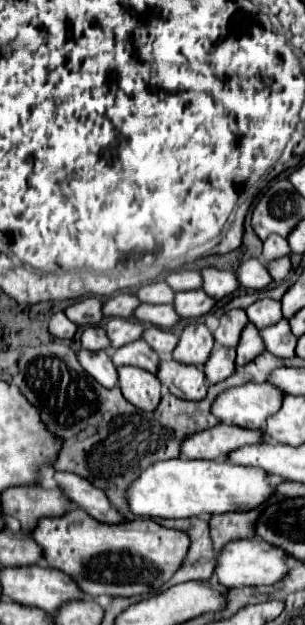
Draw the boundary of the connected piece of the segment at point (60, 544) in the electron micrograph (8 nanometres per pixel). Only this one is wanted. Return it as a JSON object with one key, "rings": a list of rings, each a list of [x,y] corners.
{"rings":[[[73,509],[61,517],[41,517],[31,537],[43,549],[43,563],[67,573],[87,597],[155,595],[179,569],[189,549],[185,533],[165,529],[151,519],[109,525],[89,517],[81,509]]]}

